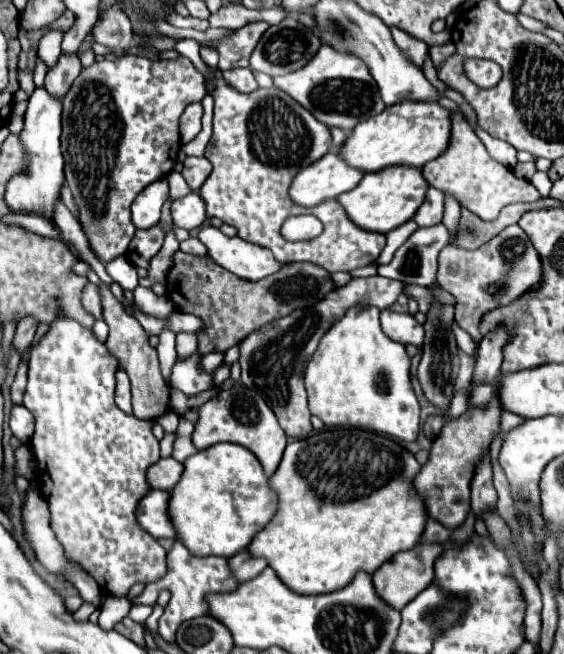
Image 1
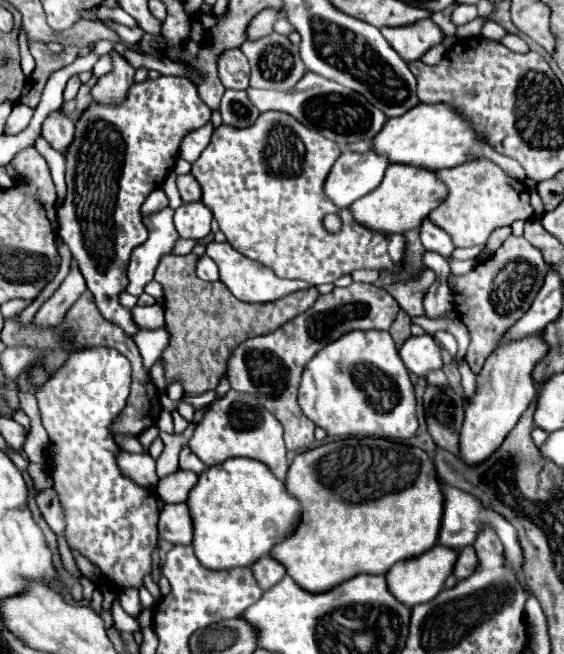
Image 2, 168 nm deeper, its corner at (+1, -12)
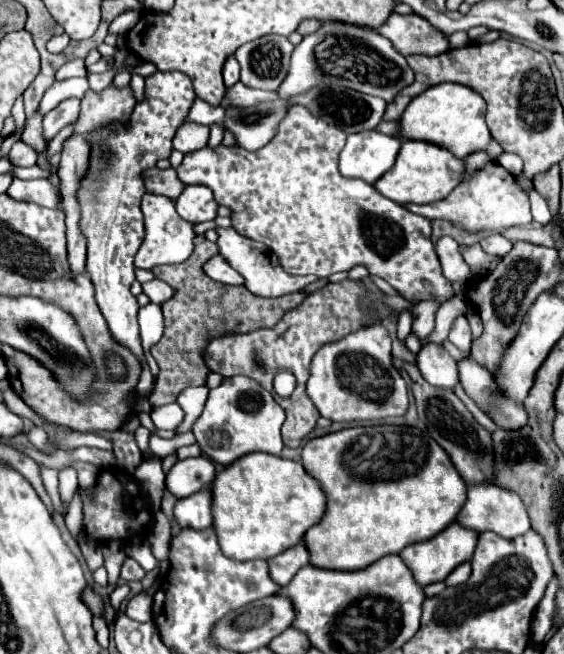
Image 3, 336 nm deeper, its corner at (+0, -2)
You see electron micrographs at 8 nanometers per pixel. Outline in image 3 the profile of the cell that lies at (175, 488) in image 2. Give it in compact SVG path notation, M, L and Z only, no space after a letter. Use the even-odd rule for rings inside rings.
M197 456L175 462L175 466L167 474L167 488L173 496L185 498L203 488L207 488L215 478L215 466L209 458Z

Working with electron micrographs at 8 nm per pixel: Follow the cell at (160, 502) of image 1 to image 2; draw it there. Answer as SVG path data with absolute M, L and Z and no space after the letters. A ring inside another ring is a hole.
M166 504L158 518L158 534L162 540L172 544L190 544L192 542L192 522L186 504Z

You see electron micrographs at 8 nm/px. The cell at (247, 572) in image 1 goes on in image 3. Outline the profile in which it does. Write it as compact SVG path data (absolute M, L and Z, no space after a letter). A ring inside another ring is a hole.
M297 544L297 546L281 552L279 556L275 556L267 562L269 562L269 568L271 568L271 578L279 586L285 586L293 580L293 576L297 574L297 570L301 566L309 564L309 552L307 552L305 544Z

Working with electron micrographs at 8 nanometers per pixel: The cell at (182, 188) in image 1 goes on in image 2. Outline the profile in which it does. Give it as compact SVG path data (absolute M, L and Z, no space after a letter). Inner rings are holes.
M164 208L144 218L144 224L148 228L148 240L144 242L144 246L136 246L136 250L132 250L132 258L126 269L128 280L130 280L126 286L128 294L140 296L144 292L144 286L152 282L152 276L160 258L172 252L172 246L178 238L172 216L174 216L174 210Z

